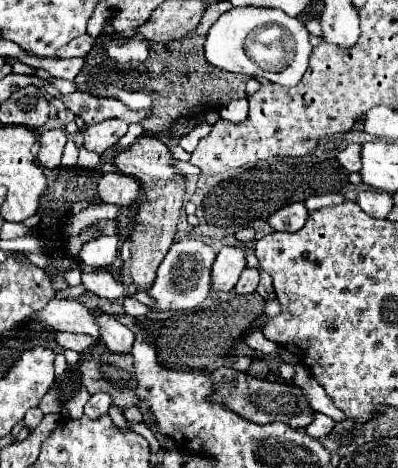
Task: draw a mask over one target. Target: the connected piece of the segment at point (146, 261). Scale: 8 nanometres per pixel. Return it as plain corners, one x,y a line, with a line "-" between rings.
140,135
136,143
132,143
130,149
118,151
114,157
114,165
132,177
138,177
144,187
144,197
140,201
138,213
136,213
136,229
132,231
132,265
130,275
138,291
148,291
150,285
156,279
156,271
168,253
172,245
172,237
176,233
178,223
178,211
182,209
182,197
184,197
184,179
178,175
178,171
172,167
172,155
168,147
152,137
152,135

